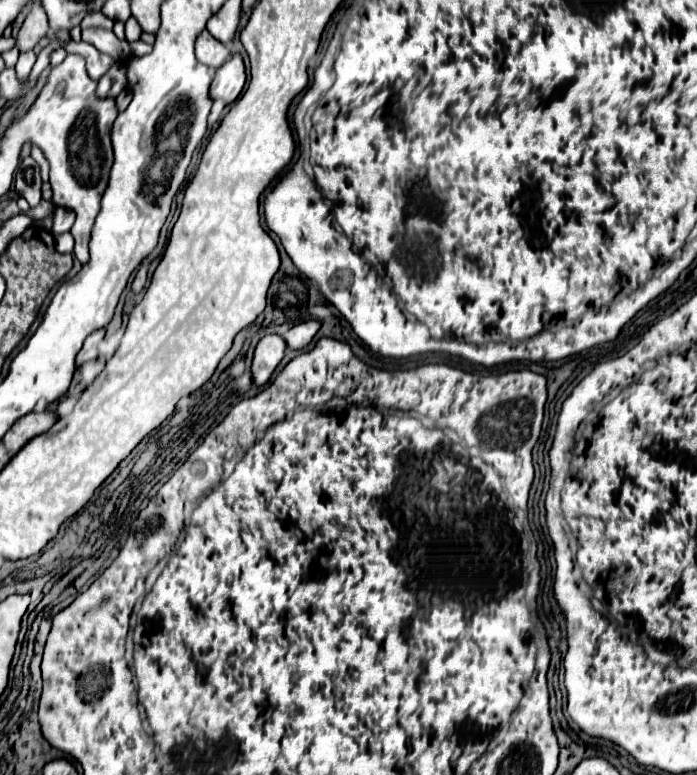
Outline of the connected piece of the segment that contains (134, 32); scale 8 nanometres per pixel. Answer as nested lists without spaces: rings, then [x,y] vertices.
[[[130,16],[130,18],[126,20],[126,40],[128,40],[128,42],[140,40],[140,34],[142,34],[140,24],[134,20],[134,16]]]

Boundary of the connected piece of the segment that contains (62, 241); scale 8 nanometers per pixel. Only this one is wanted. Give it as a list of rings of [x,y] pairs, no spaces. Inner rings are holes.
[[[70,232],[60,234],[60,236],[56,238],[56,250],[60,250],[62,254],[64,254],[64,252],[72,252],[72,250],[74,250],[74,238],[72,238],[72,234],[70,234]]]

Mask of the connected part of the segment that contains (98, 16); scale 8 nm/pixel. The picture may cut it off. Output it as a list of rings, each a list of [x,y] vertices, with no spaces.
[[[92,12],[92,14],[88,14],[88,16],[82,20],[82,28],[84,28],[84,26],[102,26],[102,28],[112,28],[114,22],[112,22],[108,16],[104,16],[102,12]]]

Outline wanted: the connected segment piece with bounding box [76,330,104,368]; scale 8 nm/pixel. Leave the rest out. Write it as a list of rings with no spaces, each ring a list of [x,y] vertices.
[[[98,330],[96,334],[92,334],[92,336],[84,342],[82,350],[80,350],[78,356],[76,356],[76,368],[80,368],[84,362],[94,362],[94,360],[98,358],[98,344],[102,342],[102,338],[104,338],[104,330]]]

